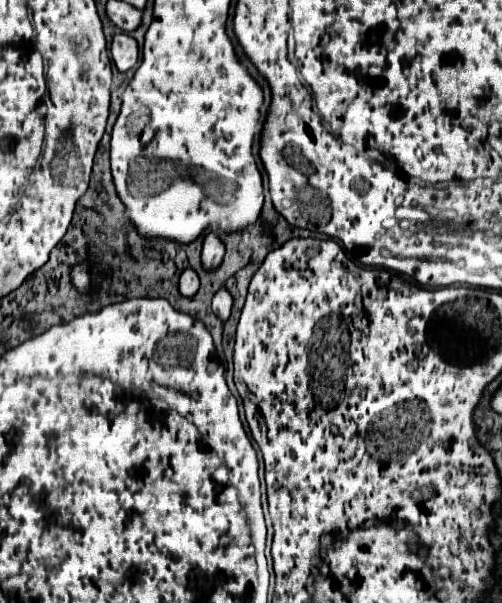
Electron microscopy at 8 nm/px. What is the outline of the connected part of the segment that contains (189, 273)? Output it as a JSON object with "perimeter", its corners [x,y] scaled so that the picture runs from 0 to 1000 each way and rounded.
{"perimeter":[[[371,443],[367,453],[359,456],[359,486],[367,493],[382,493],[398,476],[398,463],[394,463],[394,453],[382,446],[382,443]]]}

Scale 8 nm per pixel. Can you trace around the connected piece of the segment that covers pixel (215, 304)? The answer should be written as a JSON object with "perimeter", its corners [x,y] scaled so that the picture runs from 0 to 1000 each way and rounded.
{"perimeter":[[[442,476],[442,479],[434,479],[434,483],[430,483],[430,489],[426,489],[426,496],[422,496],[422,512],[426,512],[426,519],[430,519],[442,532],[450,532],[450,529],[458,526],[458,512],[462,512],[462,489],[454,486],[454,479],[450,479],[450,476]]]}

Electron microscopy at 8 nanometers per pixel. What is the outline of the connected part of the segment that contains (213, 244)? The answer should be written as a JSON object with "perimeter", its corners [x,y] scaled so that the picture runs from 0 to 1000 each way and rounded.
{"perimeter":[[[414,386],[406,393],[406,410],[402,410],[402,439],[410,446],[430,446],[442,436],[446,416],[450,416],[450,410],[438,400],[438,393],[430,386]]]}

